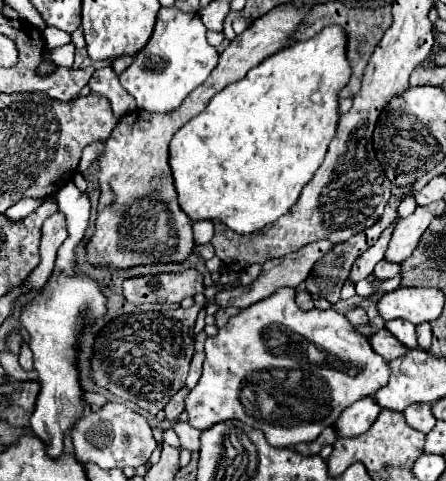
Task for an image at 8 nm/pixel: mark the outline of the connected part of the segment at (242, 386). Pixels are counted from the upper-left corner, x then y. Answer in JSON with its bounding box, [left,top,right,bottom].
[186,288,390,448]

